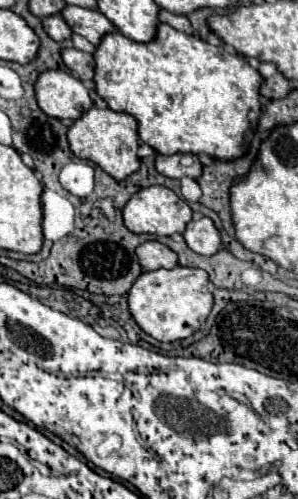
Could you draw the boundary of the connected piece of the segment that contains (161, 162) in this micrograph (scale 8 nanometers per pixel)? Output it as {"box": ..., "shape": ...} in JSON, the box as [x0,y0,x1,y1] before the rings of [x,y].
{"box":[155,154,201,178],"shape":[[[157,154],[155,156],[155,168],[159,174],[167,176],[167,178],[183,178],[183,176],[189,176],[189,178],[199,178],[201,176],[201,162],[195,154],[171,154],[171,156],[163,156],[163,154]]]}

